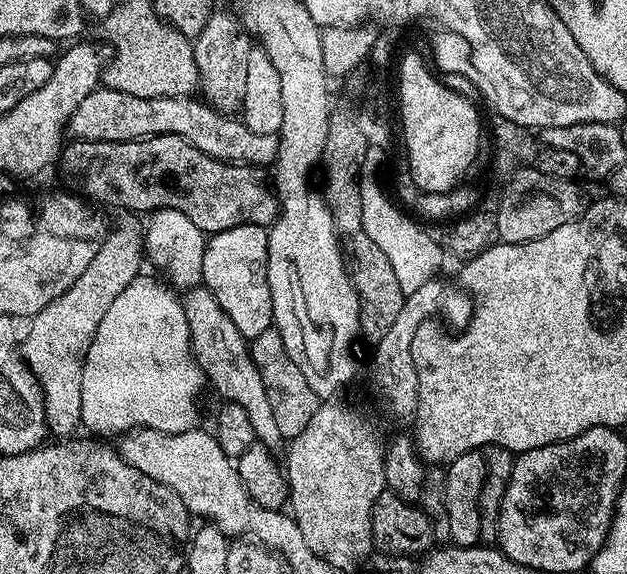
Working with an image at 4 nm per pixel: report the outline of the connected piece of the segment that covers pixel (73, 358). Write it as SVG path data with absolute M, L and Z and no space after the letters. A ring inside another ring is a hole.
M125 216L125 219L118 224L117 230L110 229L108 233L106 233L105 237L100 239L95 256L91 262L87 264L87 268L83 268L83 274L79 276L73 284L68 286L68 288L65 289L65 291L63 291L58 298L51 300L51 304L47 304L47 308L43 308L38 314L34 314L31 321L28 323L28 326L30 325L29 331L27 331L26 334L24 331L23 334L23 357L26 364L29 365L30 372L36 376L37 383L41 386L41 395L45 401L45 421L48 429L52 431L52 433L54 430L55 433L61 434L57 436L72 435L69 433L71 433L76 426L80 427L82 425L81 409L83 408L83 364L85 363L85 357L91 348L91 344L95 340L95 332L99 332L99 324L103 320L103 316L107 312L107 308L111 308L111 304L115 304L115 296L119 296L123 292L123 288L127 288L127 284L134 282L135 279L142 273L141 262L143 263L143 230L140 225L137 227L136 224L129 218L132 217Z

